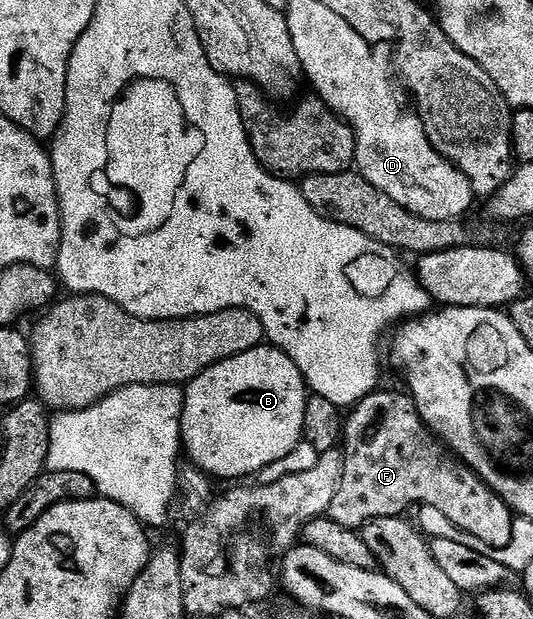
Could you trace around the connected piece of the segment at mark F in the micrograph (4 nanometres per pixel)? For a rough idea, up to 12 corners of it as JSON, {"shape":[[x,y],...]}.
{"shape":[[407,392],[343,422],[326,517],[363,530],[438,507],[492,551],[504,500],[425,425]]}

